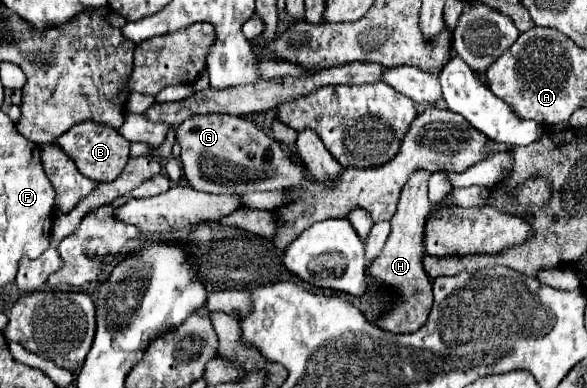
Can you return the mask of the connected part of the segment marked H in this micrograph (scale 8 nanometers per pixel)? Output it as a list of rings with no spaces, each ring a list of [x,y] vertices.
[[[416,172],[408,184],[402,190],[400,196],[400,204],[398,204],[398,212],[392,216],[392,232],[386,240],[386,246],[382,250],[382,254],[370,264],[368,272],[374,278],[380,278],[382,282],[386,282],[390,288],[394,288],[400,294],[400,304],[396,304],[396,308],[392,312],[388,312],[386,316],[382,316],[376,324],[388,332],[396,332],[396,334],[408,334],[408,332],[416,332],[420,326],[424,326],[428,312],[432,308],[432,278],[424,272],[422,260],[424,260],[424,226],[426,226],[426,218],[430,214],[430,204],[428,204],[428,180],[431,173]]]

